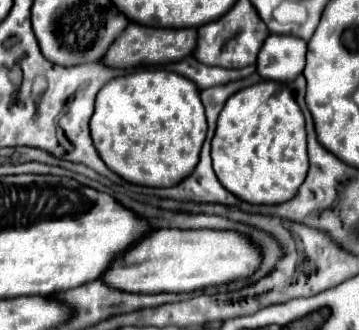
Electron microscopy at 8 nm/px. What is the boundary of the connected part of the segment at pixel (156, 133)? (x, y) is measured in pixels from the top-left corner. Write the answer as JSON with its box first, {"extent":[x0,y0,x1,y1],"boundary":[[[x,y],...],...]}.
{"extent":[90,69,206,187],"boundary":[[[166,69],[114,77],[96,95],[90,133],[104,163],[126,181],[148,187],[172,187],[196,167],[206,137],[200,89],[190,79]]]}

